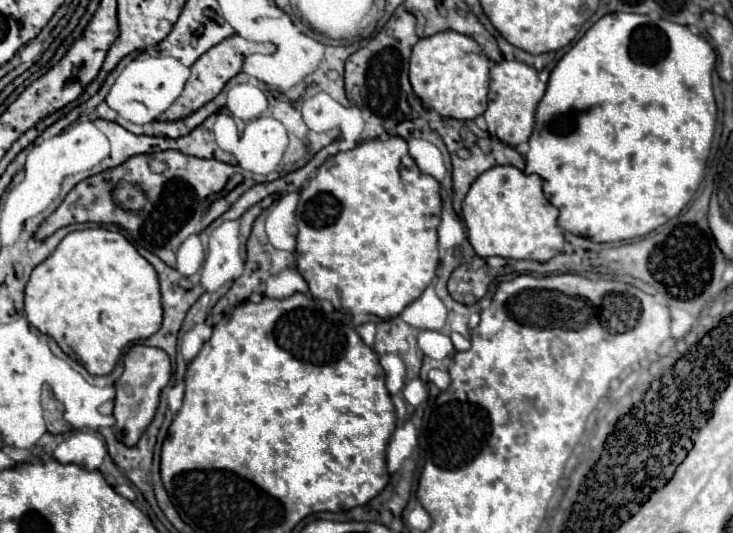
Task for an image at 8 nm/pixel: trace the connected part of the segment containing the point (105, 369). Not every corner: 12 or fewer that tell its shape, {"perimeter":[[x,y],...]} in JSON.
{"perimeter":[[70,232],[24,314],[90,374],[162,326],[156,270],[120,234]]}

